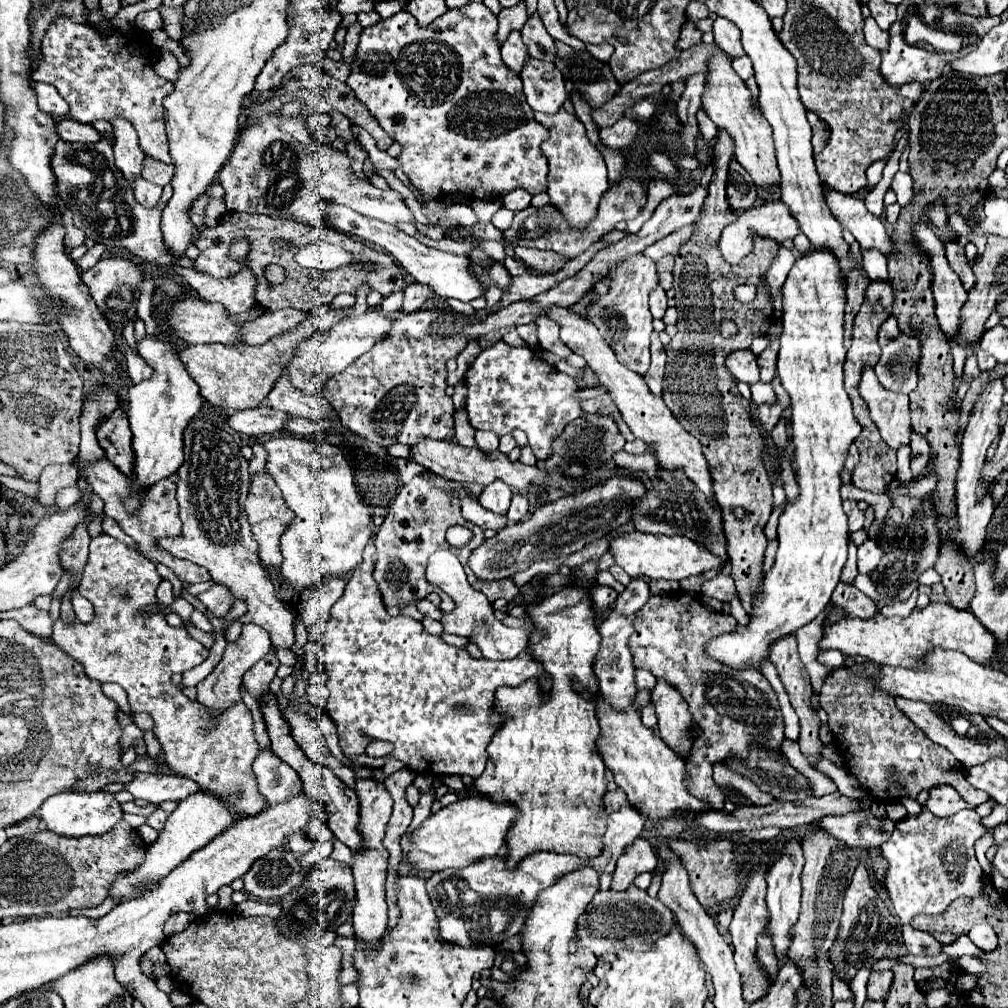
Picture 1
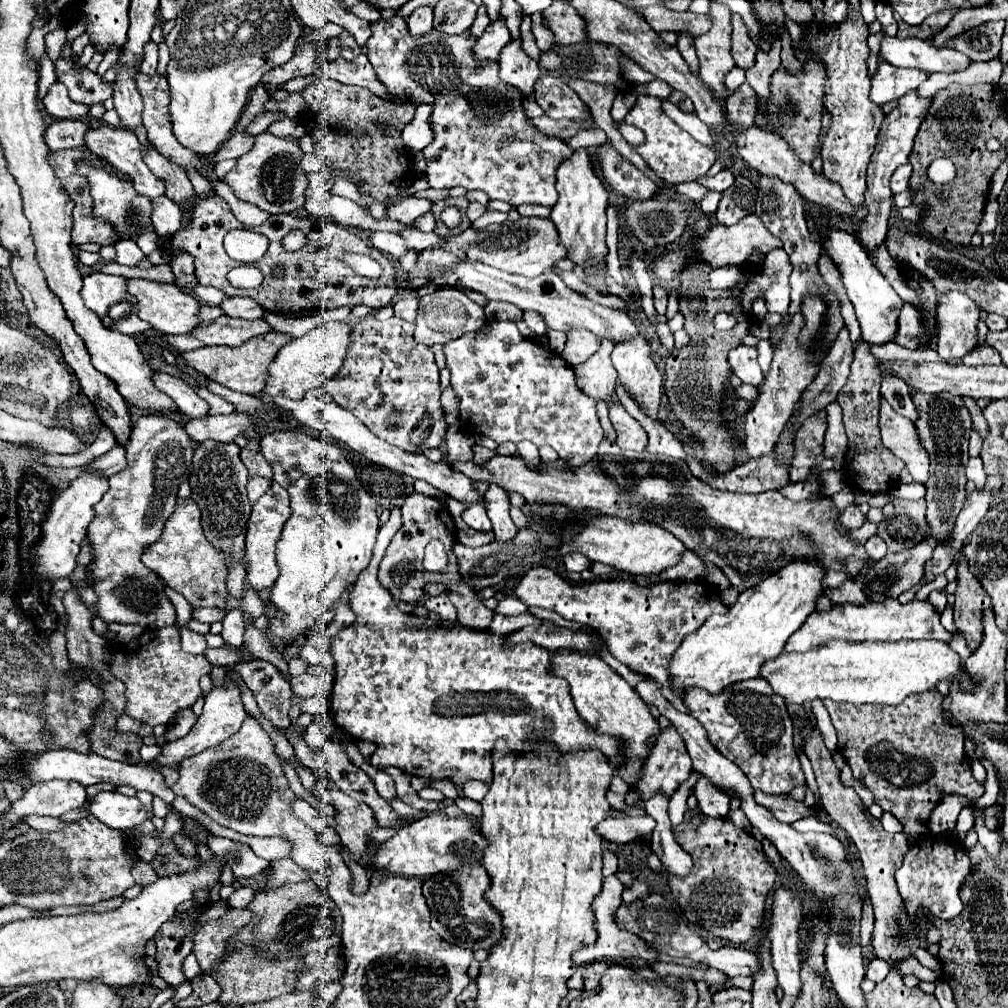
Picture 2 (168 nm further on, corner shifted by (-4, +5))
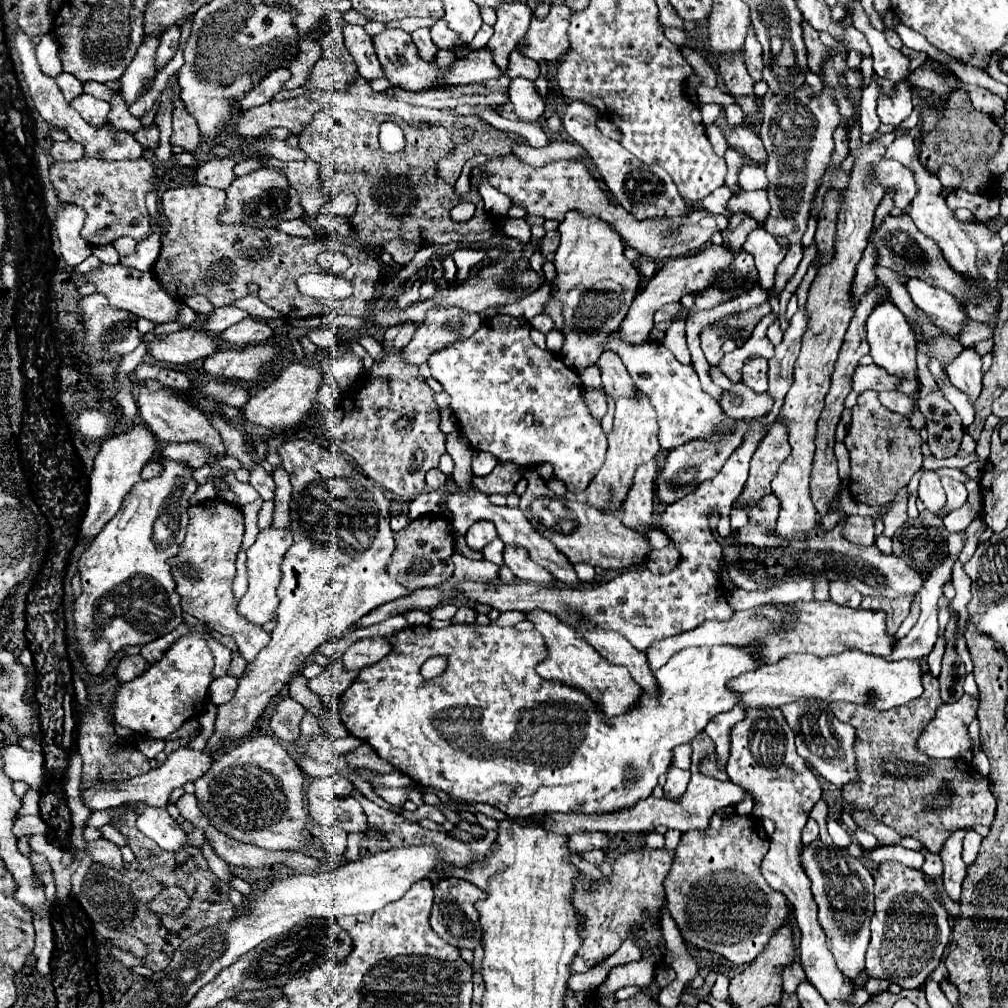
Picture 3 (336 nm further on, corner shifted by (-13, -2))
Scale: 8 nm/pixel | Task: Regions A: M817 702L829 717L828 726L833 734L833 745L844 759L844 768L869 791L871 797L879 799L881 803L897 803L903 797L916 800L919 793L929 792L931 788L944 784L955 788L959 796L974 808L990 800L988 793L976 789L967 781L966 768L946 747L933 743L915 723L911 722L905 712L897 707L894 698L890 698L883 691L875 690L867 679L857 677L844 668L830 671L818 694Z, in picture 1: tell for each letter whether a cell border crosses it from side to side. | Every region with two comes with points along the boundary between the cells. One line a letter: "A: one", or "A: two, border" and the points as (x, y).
A: one

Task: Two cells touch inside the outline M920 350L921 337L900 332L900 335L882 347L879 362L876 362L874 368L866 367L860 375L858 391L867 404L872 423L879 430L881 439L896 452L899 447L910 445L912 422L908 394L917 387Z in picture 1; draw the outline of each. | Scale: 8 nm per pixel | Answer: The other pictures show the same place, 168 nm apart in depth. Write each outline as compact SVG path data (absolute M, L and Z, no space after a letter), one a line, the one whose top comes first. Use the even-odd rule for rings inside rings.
M900 332L882 347L879 362L874 366L879 383L895 393L911 394L918 383L918 365L922 340Z
M871 367L864 368L860 375L858 391L887 446L897 452L899 447L910 445L912 422L908 394L882 387Z

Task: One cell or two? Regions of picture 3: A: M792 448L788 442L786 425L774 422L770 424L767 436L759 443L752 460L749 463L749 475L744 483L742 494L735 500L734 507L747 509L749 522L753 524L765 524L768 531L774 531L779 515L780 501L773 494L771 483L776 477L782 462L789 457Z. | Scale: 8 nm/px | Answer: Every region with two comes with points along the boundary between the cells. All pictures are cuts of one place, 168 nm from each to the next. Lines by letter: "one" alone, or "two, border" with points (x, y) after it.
A: two, border (772, 494), (765, 495), (757, 504), (747, 510)

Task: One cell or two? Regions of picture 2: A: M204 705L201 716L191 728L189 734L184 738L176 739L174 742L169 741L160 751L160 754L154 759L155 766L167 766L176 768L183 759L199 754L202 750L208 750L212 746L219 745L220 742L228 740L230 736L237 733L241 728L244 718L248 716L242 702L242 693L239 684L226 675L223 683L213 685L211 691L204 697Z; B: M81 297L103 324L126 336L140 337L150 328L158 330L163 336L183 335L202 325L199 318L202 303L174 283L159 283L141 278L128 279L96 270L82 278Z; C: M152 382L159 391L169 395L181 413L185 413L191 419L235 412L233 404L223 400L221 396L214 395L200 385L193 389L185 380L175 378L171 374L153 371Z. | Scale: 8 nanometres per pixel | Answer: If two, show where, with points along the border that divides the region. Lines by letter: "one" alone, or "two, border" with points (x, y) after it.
A: one
B: two, border (128, 279), (126, 288), (136, 299), (138, 305), (137, 314), (151, 327)
C: two, border (194, 389), (207, 403), (207, 414)

